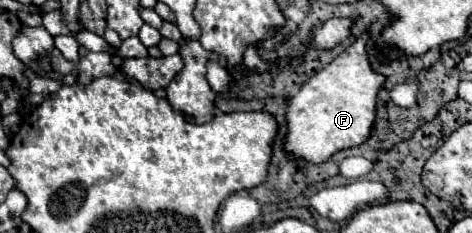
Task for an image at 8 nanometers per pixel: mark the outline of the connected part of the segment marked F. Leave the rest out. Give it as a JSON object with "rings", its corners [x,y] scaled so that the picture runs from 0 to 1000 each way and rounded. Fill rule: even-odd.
{"rings":[[[778,150],[761,159],[689,296],[650,339],[625,416],[608,425],[608,571],[600,614],[600,648],[608,665],[655,700],[689,700],[706,657],[778,605],[794,519],[799,391],[816,348],[811,322],[782,288],[778,176]]]}

